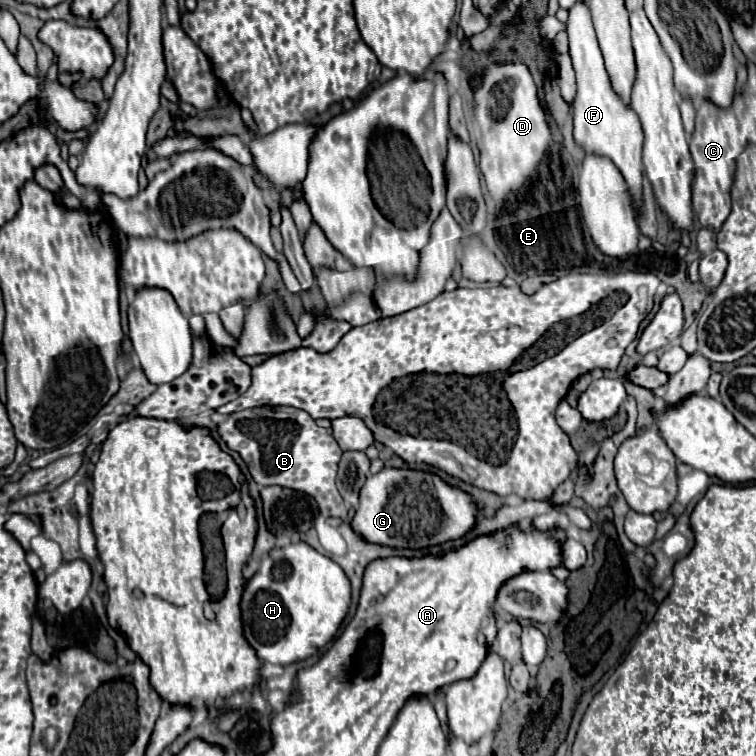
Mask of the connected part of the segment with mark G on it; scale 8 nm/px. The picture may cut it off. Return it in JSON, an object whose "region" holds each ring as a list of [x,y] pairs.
{"region":[[[383,468],[379,474],[369,476],[365,486],[361,488],[359,508],[353,518],[353,530],[357,530],[357,534],[361,534],[363,538],[369,538],[369,542],[385,544],[391,548],[427,548],[467,534],[473,528],[475,520],[477,508],[471,502],[471,498],[465,492],[447,486],[439,476],[409,468],[405,470]]]}

